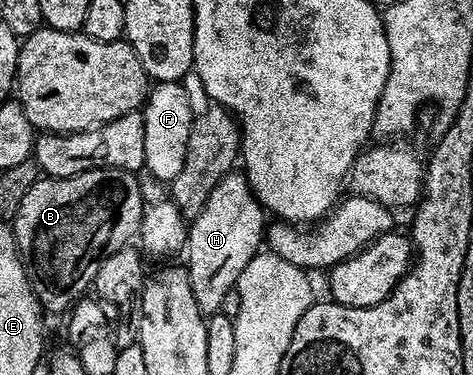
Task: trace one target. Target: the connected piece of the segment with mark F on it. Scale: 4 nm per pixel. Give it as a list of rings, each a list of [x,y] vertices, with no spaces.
[[[179,81],[156,82],[150,88],[141,109],[144,117],[144,168],[165,183],[171,183],[183,169],[187,140],[195,114],[195,108],[192,107],[191,99],[183,86],[185,85]]]

